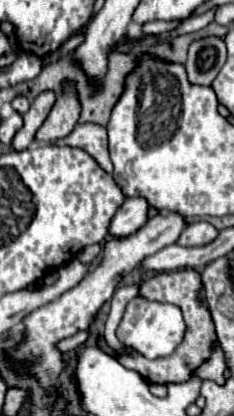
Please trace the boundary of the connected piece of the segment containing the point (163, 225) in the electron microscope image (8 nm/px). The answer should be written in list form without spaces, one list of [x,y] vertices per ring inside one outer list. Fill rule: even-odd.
[[[162,211],[154,217],[150,217],[144,227],[140,227],[136,233],[128,235],[128,237],[112,237],[106,241],[104,251],[100,261],[94,263],[94,267],[90,267],[90,271],[86,273],[86,277],[72,287],[70,291],[66,291],[64,295],[60,295],[58,299],[38,307],[36,311],[32,311],[32,315],[26,317],[26,333],[28,333],[28,341],[24,345],[20,345],[16,349],[16,359],[26,359],[28,355],[38,355],[38,363],[32,367],[32,373],[36,373],[42,381],[42,385],[46,389],[50,387],[58,387],[58,373],[64,367],[62,363],[62,355],[60,351],[56,351],[56,341],[66,339],[76,335],[78,331],[84,331],[92,317],[96,315],[96,311],[112,297],[112,291],[116,289],[116,285],[122,281],[124,275],[128,275],[134,267],[138,267],[146,257],[154,255],[156,251],[164,249],[166,245],[176,243],[178,235],[184,231],[186,227],[186,219],[176,213],[176,211]]]

